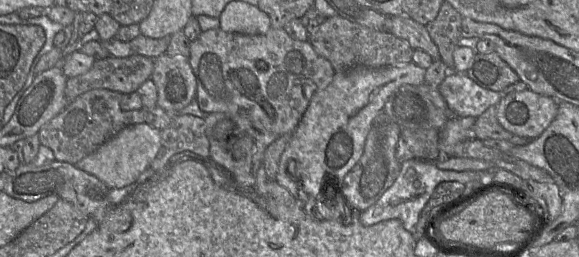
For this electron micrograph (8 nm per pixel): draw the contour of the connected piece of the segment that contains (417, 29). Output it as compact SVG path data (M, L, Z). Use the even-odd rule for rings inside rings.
M388 16L386 31L409 43L413 49L427 52L433 60L441 59L439 49L430 37L426 26L408 16Z

